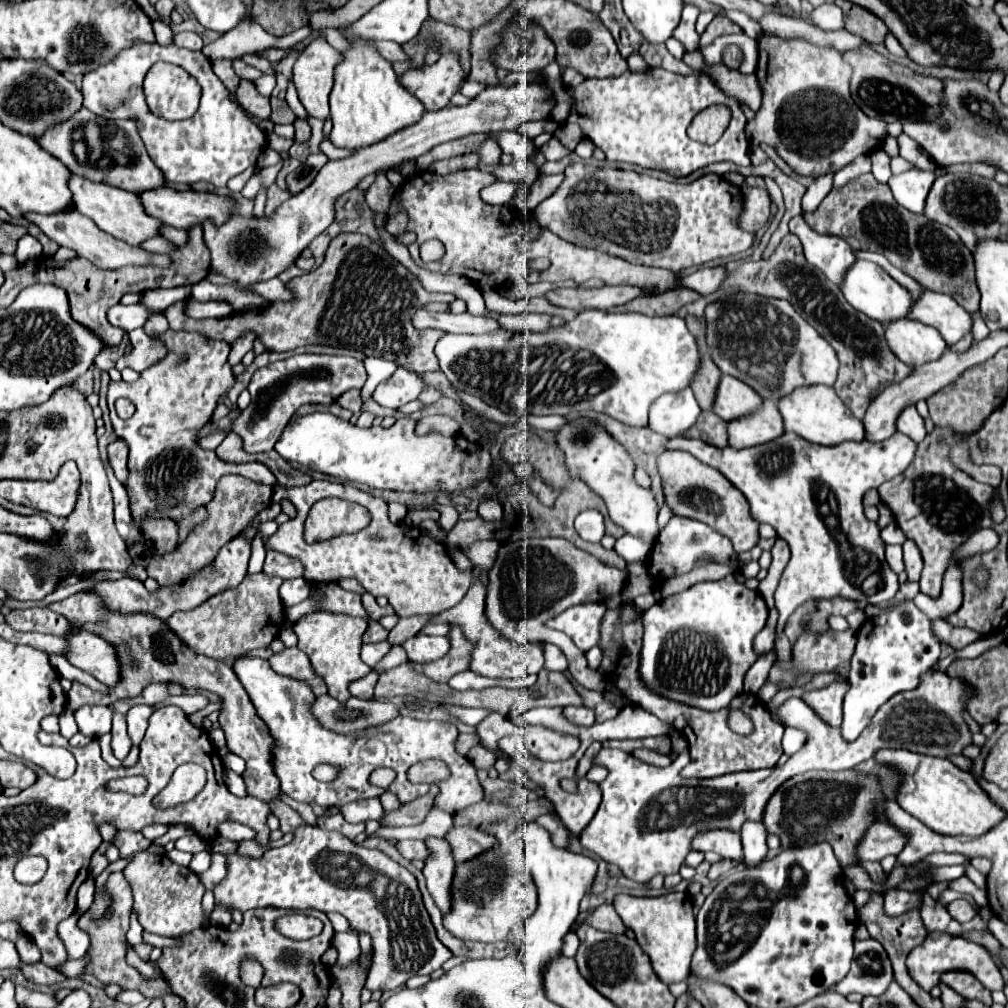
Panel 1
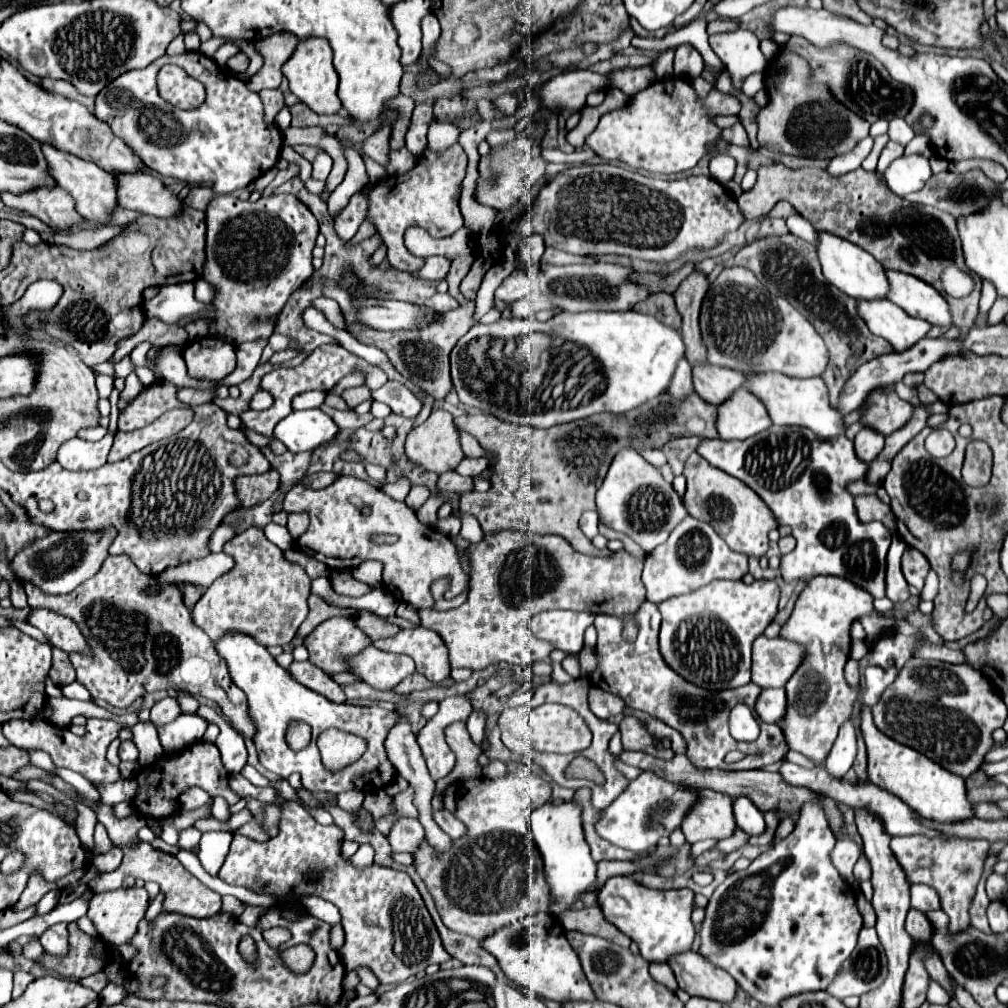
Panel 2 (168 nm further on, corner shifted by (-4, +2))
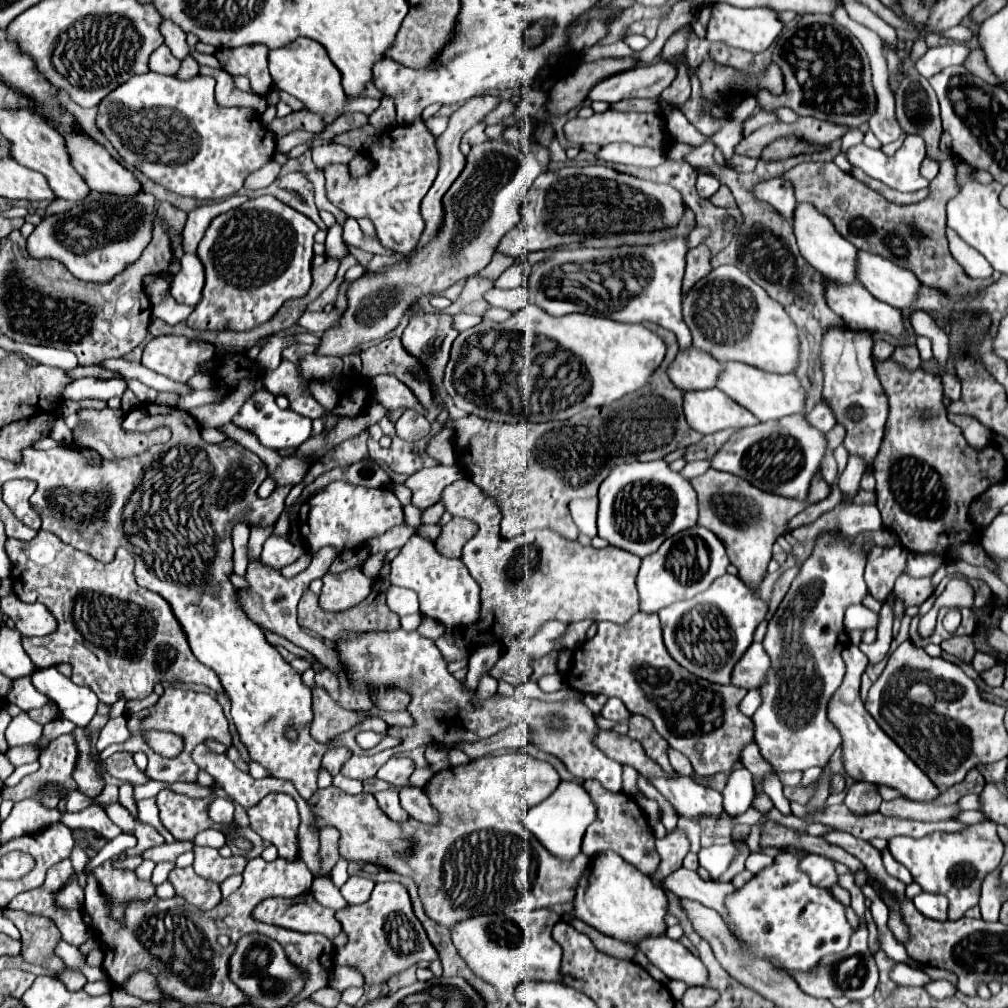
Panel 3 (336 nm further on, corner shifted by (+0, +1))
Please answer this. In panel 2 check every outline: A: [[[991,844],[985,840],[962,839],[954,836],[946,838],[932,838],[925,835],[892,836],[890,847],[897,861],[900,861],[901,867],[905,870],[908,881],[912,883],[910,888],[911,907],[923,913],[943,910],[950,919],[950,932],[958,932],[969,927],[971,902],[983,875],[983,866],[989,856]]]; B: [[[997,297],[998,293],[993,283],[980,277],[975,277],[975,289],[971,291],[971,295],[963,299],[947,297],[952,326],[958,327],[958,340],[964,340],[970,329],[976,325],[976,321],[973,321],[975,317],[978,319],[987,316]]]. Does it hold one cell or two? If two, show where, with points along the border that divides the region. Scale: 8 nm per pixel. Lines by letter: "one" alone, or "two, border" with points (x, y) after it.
A: two, border (912, 884), (929, 884), (936, 891), (942, 909)
B: two, border (982, 280), (981, 294), (978, 302), (979, 316)

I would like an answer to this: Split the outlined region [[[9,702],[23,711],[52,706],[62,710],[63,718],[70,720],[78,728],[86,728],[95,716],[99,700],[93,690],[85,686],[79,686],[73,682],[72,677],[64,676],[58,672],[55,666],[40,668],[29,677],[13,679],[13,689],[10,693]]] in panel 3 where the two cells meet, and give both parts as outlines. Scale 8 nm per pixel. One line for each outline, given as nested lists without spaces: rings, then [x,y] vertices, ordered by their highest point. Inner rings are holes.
[[[55,666],[40,668],[31,675],[34,688],[57,702],[63,718],[78,728],[86,728],[95,716],[99,700],[93,690],[79,686],[72,677],[64,676]]]
[[[31,676],[13,679],[13,689],[10,693],[9,702],[23,711],[44,708],[44,706],[58,707],[57,702],[45,697],[32,685]]]

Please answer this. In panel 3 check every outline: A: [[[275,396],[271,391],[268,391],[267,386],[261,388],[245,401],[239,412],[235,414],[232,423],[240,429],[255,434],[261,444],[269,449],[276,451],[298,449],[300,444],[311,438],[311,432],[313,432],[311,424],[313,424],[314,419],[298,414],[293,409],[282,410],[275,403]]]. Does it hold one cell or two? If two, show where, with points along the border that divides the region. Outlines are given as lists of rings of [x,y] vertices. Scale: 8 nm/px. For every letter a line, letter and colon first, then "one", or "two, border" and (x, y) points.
A: one

